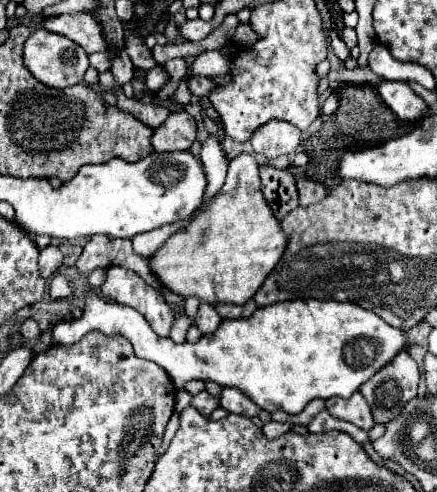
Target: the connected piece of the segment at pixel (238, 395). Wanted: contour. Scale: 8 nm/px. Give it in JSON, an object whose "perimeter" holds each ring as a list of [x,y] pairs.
{"perimeter":[[[224,388],[222,390],[222,396],[220,396],[220,406],[226,410],[226,412],[232,412],[232,414],[244,414],[248,418],[254,418],[260,408],[250,402],[250,398],[246,398],[246,394],[242,390],[234,390],[234,388]]]}

